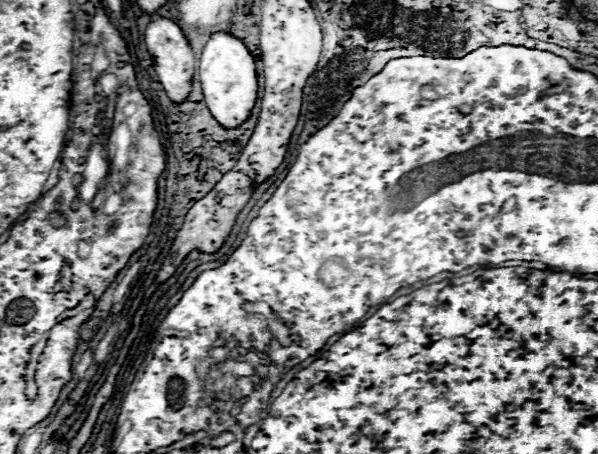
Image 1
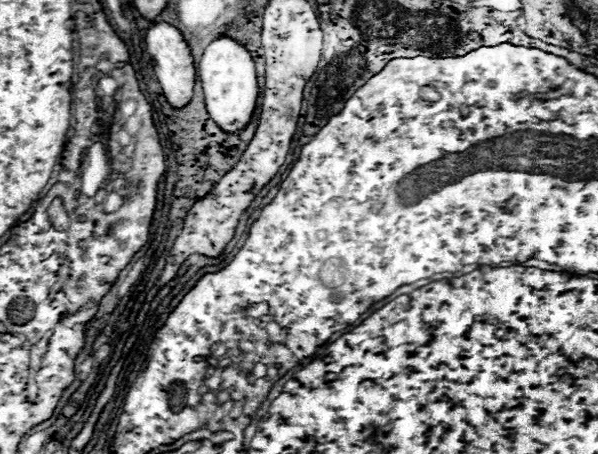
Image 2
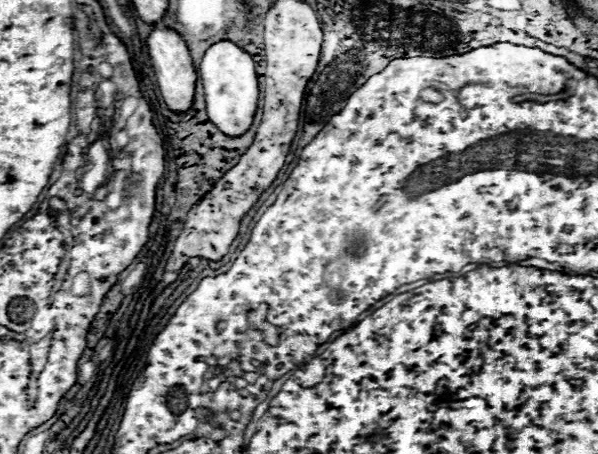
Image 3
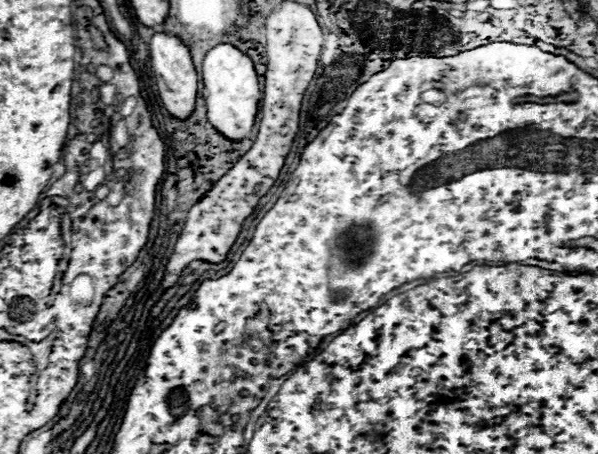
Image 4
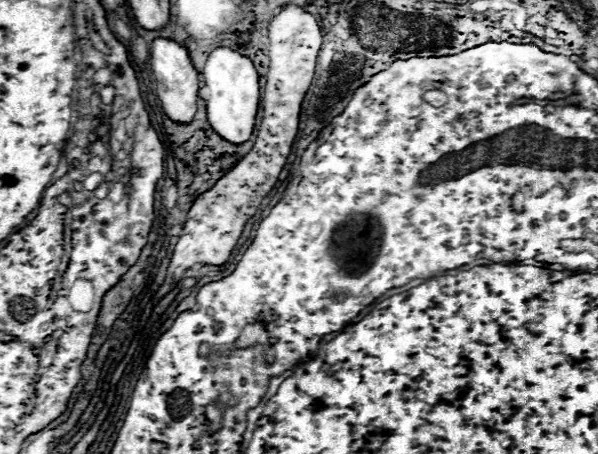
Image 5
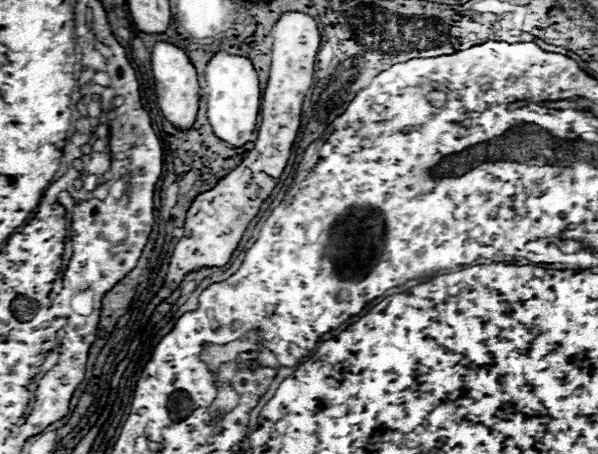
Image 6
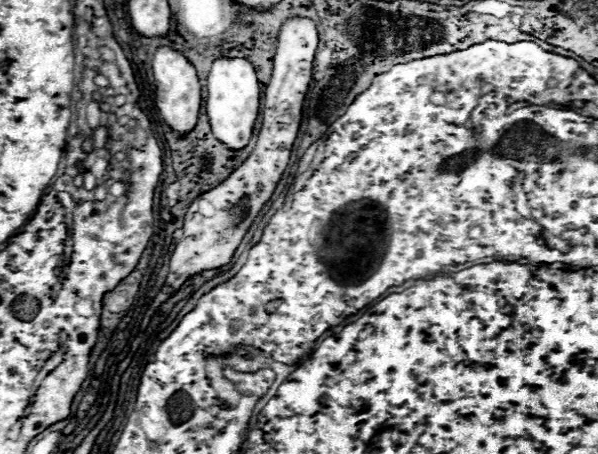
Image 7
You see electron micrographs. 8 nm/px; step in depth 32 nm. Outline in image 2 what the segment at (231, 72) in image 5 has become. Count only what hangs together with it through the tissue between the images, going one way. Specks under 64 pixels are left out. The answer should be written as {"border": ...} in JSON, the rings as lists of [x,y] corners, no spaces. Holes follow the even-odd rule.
{"border":[[[218,36],[206,46],[198,64],[198,74],[206,98],[206,108],[212,120],[216,120],[216,124],[220,124],[220,128],[226,132],[242,130],[250,122],[258,100],[258,80],[250,52],[240,42],[228,36]]]}

